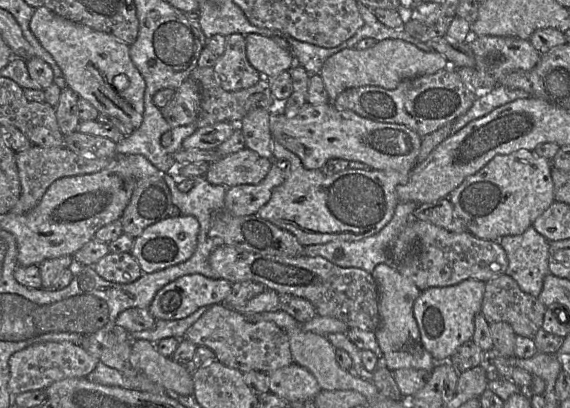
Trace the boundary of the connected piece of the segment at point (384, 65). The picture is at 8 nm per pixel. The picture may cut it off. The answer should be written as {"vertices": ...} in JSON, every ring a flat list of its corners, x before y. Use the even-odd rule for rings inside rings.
{"vertices":[[386,39,364,50,353,48,340,50,327,58,319,73,315,75,322,78,329,101,332,102,346,89,361,86,394,89,404,80,434,74,448,68,449,65,447,59,436,51,427,52,402,40]]}

